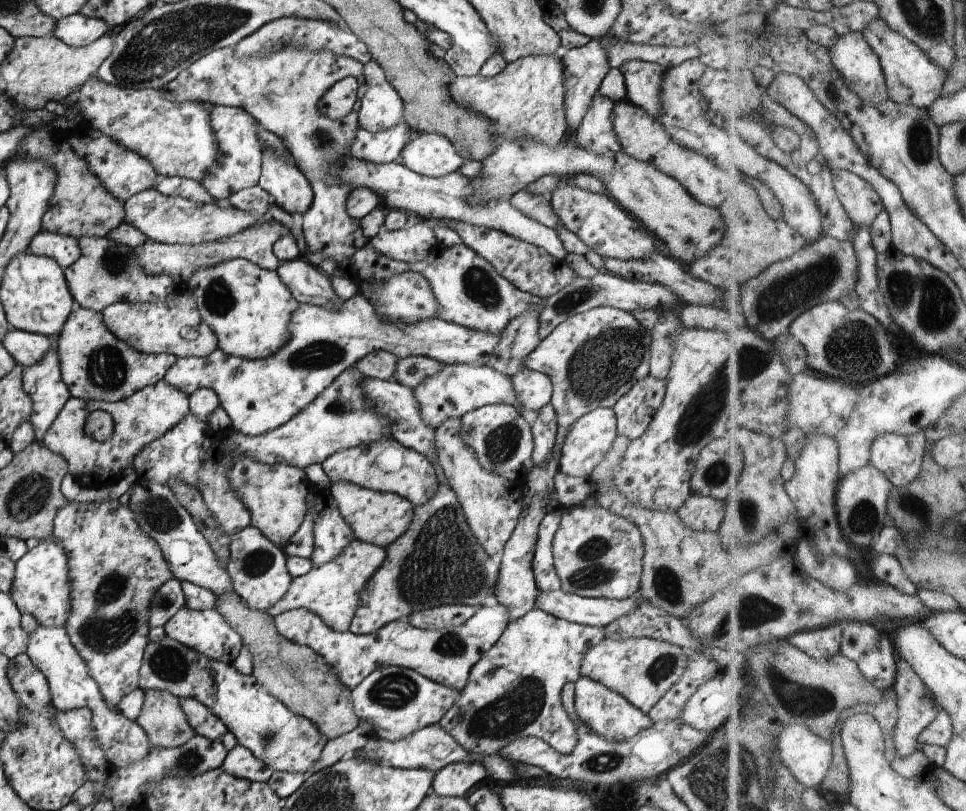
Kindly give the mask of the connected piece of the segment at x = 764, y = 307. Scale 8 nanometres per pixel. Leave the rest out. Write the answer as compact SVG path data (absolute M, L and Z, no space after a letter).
M826 235L803 248L796 256L773 264L760 276L744 286L742 307L750 328L758 331L766 340L776 340L790 333L790 326L806 310L826 301L843 300L857 290L860 259L854 240L843 241Z

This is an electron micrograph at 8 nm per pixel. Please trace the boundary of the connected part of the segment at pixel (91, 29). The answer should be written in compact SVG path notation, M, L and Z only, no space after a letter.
M76 13L57 20L52 35L73 47L85 47L108 32L105 20Z

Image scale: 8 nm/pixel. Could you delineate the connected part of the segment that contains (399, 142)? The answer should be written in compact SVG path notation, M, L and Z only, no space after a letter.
M404 121L375 133L359 126L354 140L350 143L349 154L375 163L399 162L402 149L409 140L410 128Z

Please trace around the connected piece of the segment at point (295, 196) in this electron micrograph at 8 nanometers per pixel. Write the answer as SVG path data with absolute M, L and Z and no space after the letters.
M264 150L259 185L274 196L272 202L293 214L304 214L313 201L310 182L290 156L277 157Z

